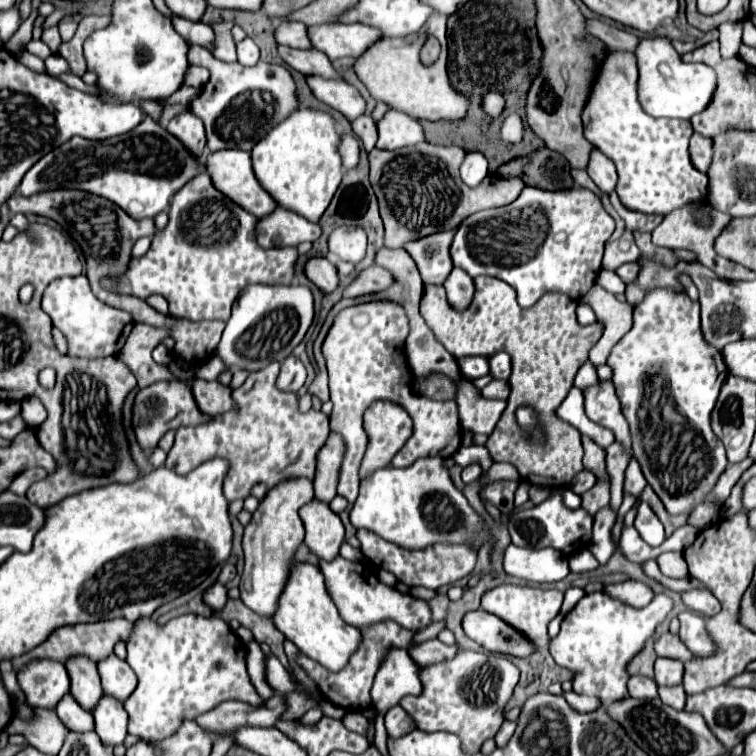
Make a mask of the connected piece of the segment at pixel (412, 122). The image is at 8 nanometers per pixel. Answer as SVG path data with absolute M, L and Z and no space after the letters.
M388 110L382 120L376 122L378 128L378 142L376 146L382 150L394 150L410 144L418 144L424 140L422 126L416 118L398 112L398 110Z

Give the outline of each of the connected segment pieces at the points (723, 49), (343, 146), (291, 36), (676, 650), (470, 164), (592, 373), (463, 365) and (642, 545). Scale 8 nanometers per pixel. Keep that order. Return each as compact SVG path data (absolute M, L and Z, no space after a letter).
M726 22L719 31L720 53L724 58L738 56L738 46L742 38L742 22Z
M342 134L342 140L340 140L340 156L342 156L342 166L344 168L354 168L358 164L358 140L354 136L348 136L348 134Z
M286 22L286 24L278 24L278 28L274 30L274 38L278 44L284 46L292 46L292 48L312 48L308 36L306 36L306 26L298 24L298 22Z
M666 632L666 634L660 634L654 638L654 650L658 656L668 656L668 658L678 658L682 662L690 660L692 658L692 652L680 642L678 636Z
M468 152L462 166L460 166L460 178L468 186L478 186L488 176L488 162L480 152Z
M586 362L578 374L576 374L576 380L574 380L574 386L576 388L588 388L588 386L594 386L598 382L598 376L596 376L596 370L594 370L594 364L592 362Z
M468 356L468 358L460 358L458 366L462 370L462 374L470 380L486 376L488 374L488 358L484 356Z
M624 526L622 536L620 536L620 550L630 562L642 562L650 558L658 558L658 550L648 546L638 534L634 526Z

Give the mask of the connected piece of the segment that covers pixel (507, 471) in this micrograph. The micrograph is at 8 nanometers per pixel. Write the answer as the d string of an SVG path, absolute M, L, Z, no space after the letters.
M494 462L494 464L488 468L486 476L482 476L482 478L478 480L478 484L480 484L480 486L488 486L488 484L498 482L498 480L518 480L518 472L514 470L512 464Z

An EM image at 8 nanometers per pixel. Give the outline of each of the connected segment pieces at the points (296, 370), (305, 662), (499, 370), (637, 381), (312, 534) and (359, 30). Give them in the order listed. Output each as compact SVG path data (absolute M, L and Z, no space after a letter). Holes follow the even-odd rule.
M288 356L280 366L280 374L278 374L278 380L276 380L278 390L282 390L282 392L298 392L304 382L306 382L304 364L298 358Z
M386 620L386 624L374 624L374 628L366 628L366 632L362 632L362 648L358 648L358 652L354 652L354 656L350 656L350 664L346 664L346 668L342 668L342 672L326 672L326 668L322 668L318 662L306 658L304 654L298 654L296 662L316 682L324 700L330 700L332 704L336 704L344 710L366 710L368 708L366 704L370 702L372 680L380 668L384 654L390 648L408 648L412 638L414 638L414 632L406 632L406 628L402 628L400 624Z
M498 352L494 356L490 356L490 376L496 380L508 380L512 370L510 364L510 356L506 352Z
M652 288L652 290L648 290L648 292L644 294L644 300L634 308L634 324L632 324L632 330L612 348L612 352L610 352L606 364L612 368L612 382L614 382L614 386L616 386L616 394L618 394L618 398L620 398L622 412L624 412L628 424L630 424L632 448L634 448L632 456L638 460L644 478L646 478L648 484L654 488L654 492L658 494L658 498L664 502L666 510L668 510L670 514L684 514L684 516L688 516L690 510L692 510L698 502L702 502L704 496L714 488L718 476L720 476L720 474L726 470L726 466L728 466L726 450L724 450L722 442L714 436L714 432L712 432L712 428L710 428L710 412L712 412L712 408L714 408L714 404L716 404L720 386L722 386L722 382L726 380L724 374L728 374L728 370L726 370L726 364L724 364L724 360L722 360L720 350L714 348L714 346L710 346L710 344L704 340L704 336L702 336L702 330L700 330L700 304L694 302L694 300L690 300L684 292L678 292L678 290L674 290L674 288ZM650 374L660 374L660 376L664 378L664 382L662 382L662 384L652 384L652 382L648 380Z
M312 500L300 508L300 518L306 528L304 542L322 560L338 556L338 548L344 542L344 524L322 500Z
M316 24L314 28L308 26L308 32L310 32L310 40L314 44L316 50L320 52L326 52L326 56L330 56L330 60L336 60L336 58L344 58L344 56L360 56L370 44L374 44L376 40L382 38L380 30L378 28L370 28L366 24Z

